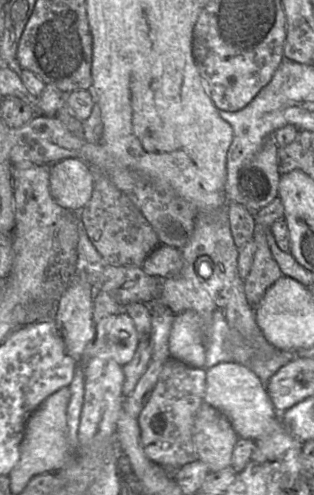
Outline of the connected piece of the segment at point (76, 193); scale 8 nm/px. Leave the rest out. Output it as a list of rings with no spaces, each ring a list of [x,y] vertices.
[[[67,158],[52,164],[50,192],[60,206],[81,212],[93,193],[93,176],[88,164],[78,158]]]

